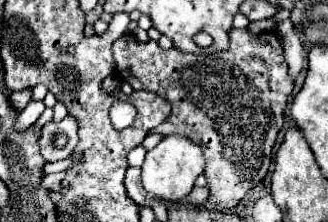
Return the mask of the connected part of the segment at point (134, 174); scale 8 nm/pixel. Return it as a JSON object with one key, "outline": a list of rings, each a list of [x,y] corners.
{"outline":[[[128,168],[126,170],[126,190],[128,190],[128,196],[138,204],[138,206],[146,206],[146,192],[142,188],[142,182],[140,182],[140,168]]]}

